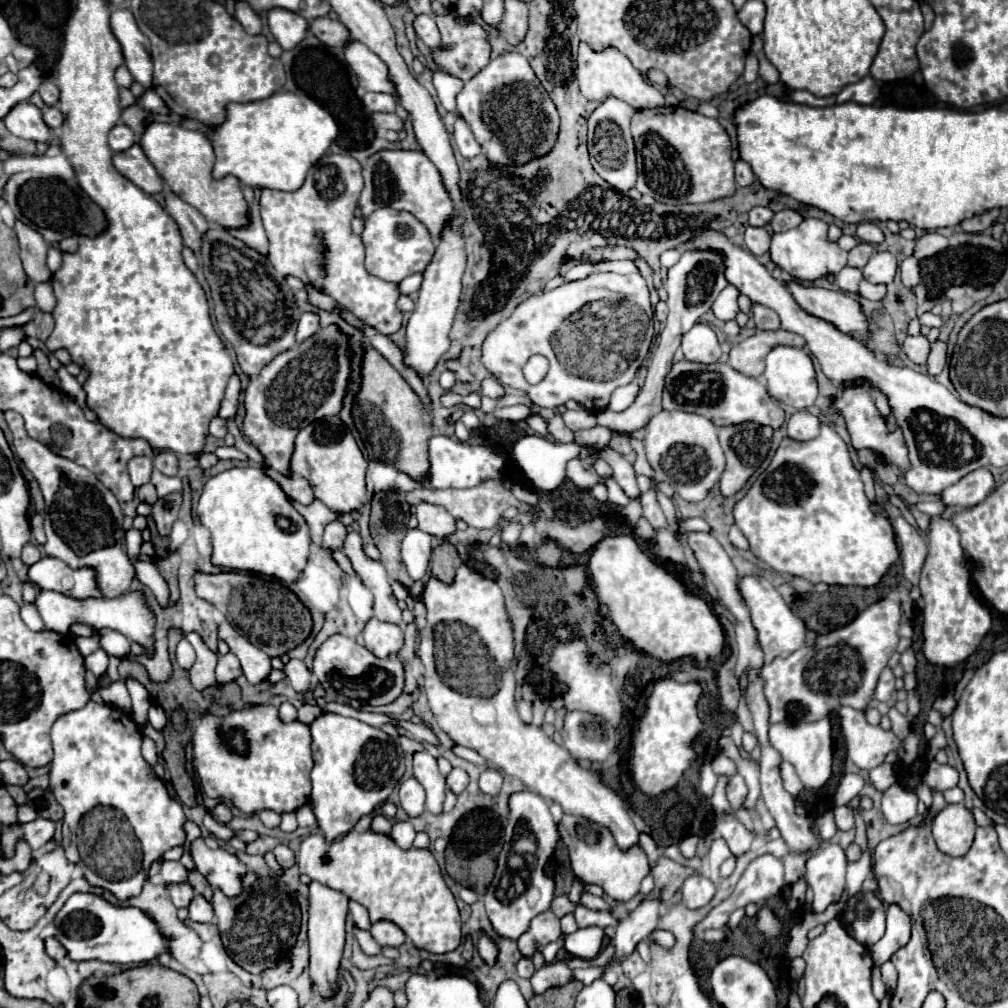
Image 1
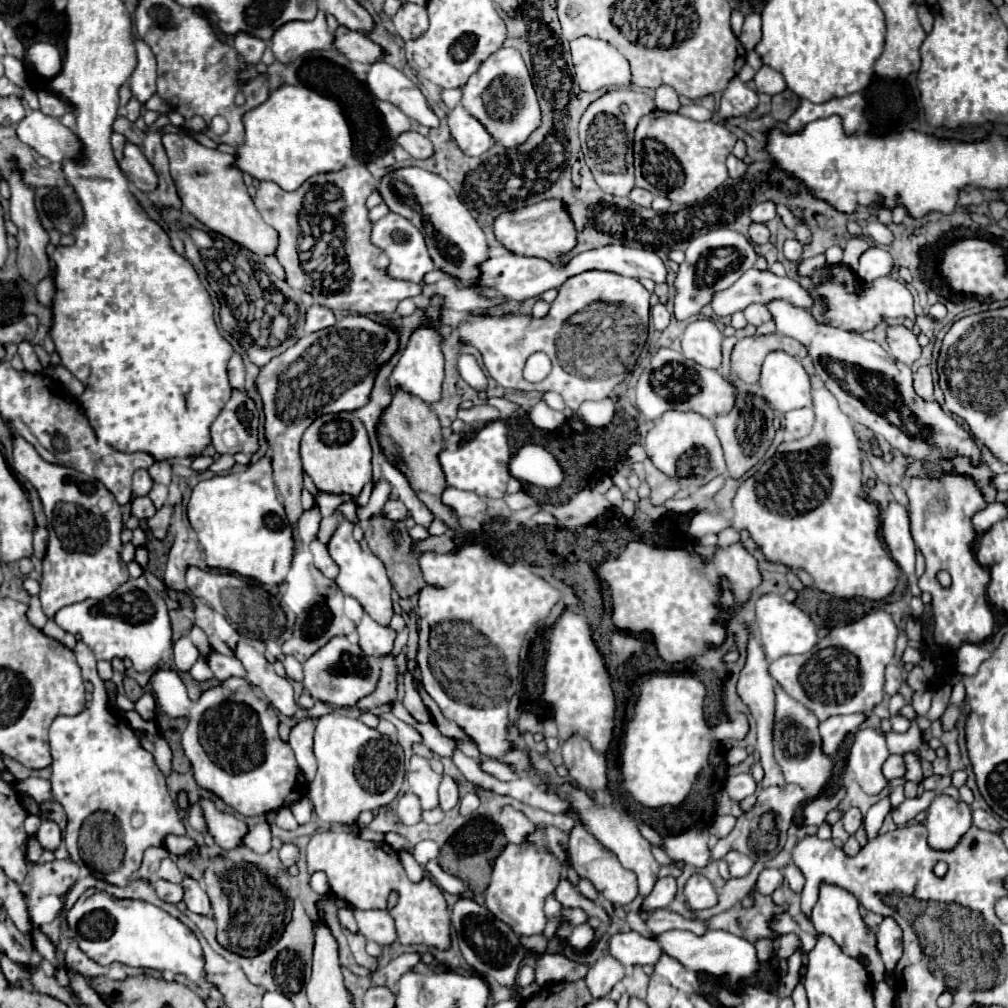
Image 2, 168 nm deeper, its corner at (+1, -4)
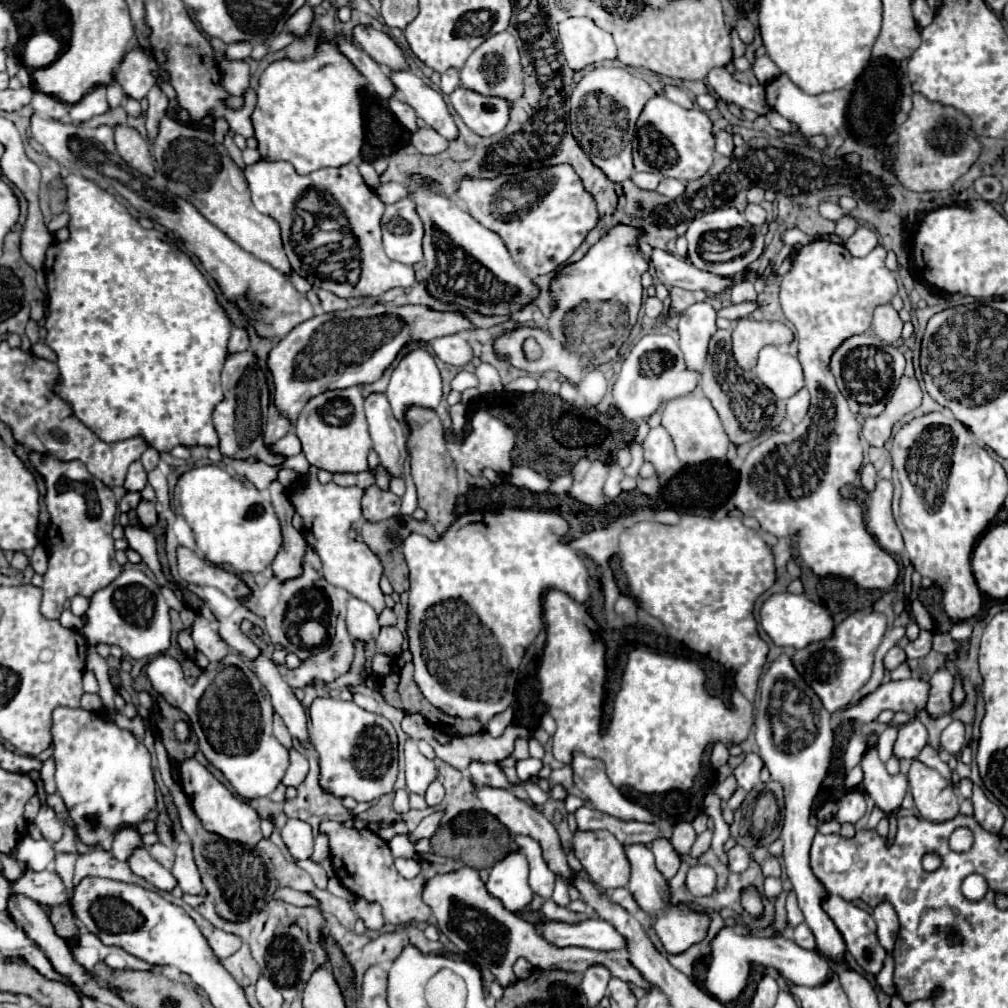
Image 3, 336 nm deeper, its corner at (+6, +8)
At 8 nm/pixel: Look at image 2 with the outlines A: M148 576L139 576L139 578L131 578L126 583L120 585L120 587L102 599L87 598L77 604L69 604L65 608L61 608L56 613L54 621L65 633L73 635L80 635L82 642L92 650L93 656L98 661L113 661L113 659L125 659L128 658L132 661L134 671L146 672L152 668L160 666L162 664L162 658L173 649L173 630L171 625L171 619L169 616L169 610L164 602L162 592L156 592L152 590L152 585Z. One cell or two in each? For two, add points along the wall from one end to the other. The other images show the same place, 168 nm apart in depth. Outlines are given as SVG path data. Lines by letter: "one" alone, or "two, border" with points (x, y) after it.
A: one

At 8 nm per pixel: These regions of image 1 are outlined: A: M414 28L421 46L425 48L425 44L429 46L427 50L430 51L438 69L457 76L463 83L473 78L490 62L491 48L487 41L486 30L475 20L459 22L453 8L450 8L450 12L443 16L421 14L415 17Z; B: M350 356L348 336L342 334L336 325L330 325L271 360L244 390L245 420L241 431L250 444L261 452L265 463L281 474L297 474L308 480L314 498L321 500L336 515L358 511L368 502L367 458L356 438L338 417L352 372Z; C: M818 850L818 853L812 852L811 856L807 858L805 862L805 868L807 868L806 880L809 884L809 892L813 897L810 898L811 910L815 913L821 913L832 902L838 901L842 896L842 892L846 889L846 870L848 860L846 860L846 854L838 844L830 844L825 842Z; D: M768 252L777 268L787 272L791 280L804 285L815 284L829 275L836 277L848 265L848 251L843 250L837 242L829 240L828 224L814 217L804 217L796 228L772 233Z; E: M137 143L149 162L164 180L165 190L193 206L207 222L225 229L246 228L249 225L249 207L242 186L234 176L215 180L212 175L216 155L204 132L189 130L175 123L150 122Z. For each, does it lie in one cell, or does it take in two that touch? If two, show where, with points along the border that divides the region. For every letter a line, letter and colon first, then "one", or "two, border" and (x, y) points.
A: two, border (434, 16), (442, 44), (430, 51)
B: two, border (337, 415), (328, 415), (315, 419), (306, 424), (296, 434), (287, 468), (290, 473)
C: one
D: one
E: one

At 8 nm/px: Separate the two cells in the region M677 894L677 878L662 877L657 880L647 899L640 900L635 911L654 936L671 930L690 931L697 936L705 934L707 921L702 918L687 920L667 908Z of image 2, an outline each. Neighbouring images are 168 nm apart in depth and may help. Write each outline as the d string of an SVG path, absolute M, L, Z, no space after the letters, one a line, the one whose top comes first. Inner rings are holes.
M674 876L662 877L657 880L647 899L640 900L639 906L647 910L667 908L675 900L677 894L677 878Z
M638 906L635 911L654 936L671 930L690 931L696 933L697 936L701 936L707 931L707 921L704 921L704 919L687 920L680 914L671 912L669 908L647 910Z

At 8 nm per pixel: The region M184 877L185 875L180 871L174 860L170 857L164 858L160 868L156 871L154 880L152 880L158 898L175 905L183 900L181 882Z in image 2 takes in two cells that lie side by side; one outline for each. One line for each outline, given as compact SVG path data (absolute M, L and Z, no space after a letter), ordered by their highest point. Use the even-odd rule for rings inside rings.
M170 857L162 860L160 868L156 871L155 878L168 880L173 884L181 884L185 875L180 871L178 865Z
M154 878L152 880L154 891L158 898L164 902L177 904L183 900L183 887L181 884L173 884L168 880Z

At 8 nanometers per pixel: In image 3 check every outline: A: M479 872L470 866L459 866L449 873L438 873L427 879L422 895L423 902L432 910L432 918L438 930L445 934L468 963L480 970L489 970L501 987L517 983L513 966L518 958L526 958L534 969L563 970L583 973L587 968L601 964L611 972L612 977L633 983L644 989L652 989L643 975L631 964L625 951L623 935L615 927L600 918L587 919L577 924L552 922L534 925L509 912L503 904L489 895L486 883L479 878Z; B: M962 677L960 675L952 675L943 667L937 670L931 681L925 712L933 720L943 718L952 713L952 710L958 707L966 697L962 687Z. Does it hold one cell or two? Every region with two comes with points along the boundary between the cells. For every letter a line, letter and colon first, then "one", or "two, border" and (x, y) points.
A: two, border (536, 925), (535, 928), (550, 943), (556, 946), (582, 946), (596, 950), (624, 950)
B: two, border (954, 675), (951, 699), (955, 707)

